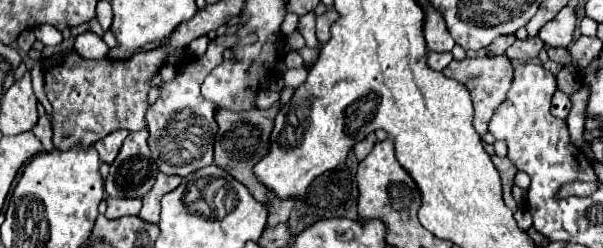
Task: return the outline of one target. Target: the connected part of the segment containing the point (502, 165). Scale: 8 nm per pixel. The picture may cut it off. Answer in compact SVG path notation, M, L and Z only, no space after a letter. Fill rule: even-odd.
M492 157L498 173L500 173L500 179L502 179L502 189L504 189L504 201L506 205L510 205L510 209L518 209L514 197L512 197L512 187L514 187L514 175L516 175L516 167L508 161L508 159L496 159Z

